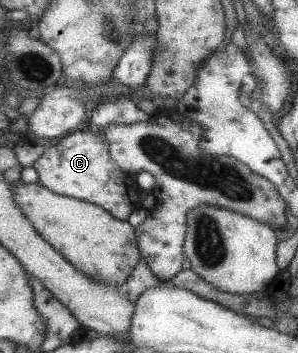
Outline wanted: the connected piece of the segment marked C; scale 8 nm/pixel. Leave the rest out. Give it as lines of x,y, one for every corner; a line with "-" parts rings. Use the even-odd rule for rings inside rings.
78,131
63,135
59,142
44,148
40,157
34,163
38,184
49,188
58,195
70,196
86,203
105,208
107,212
118,220
126,221
128,213
132,211
132,201
128,199
126,189
126,171
122,171
116,163
112,163
109,148
98,132

